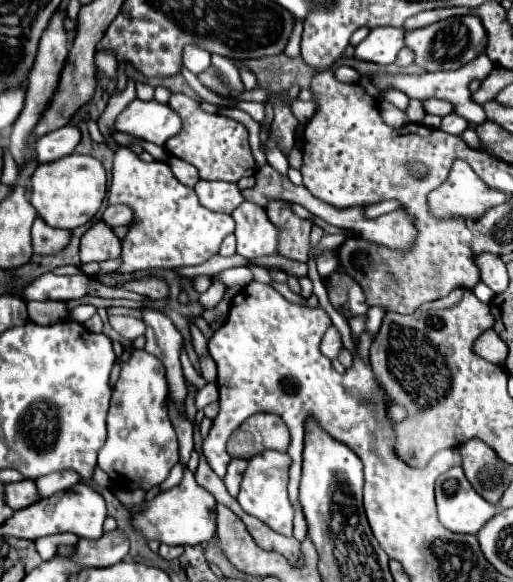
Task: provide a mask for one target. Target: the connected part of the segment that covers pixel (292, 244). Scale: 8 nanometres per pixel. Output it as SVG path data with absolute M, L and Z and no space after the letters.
M269 201L265 207L269 221L279 229L279 245L277 251L289 259L307 261L311 249L311 227L313 223L301 219L293 213L291 203L287 201Z

